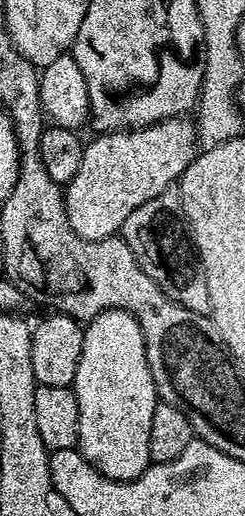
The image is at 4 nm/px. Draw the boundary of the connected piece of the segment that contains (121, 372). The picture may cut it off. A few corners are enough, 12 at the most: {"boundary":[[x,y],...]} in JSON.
{"boundary":[[128,312],[85,324],[77,449],[104,477],[151,466],[160,400]]}

